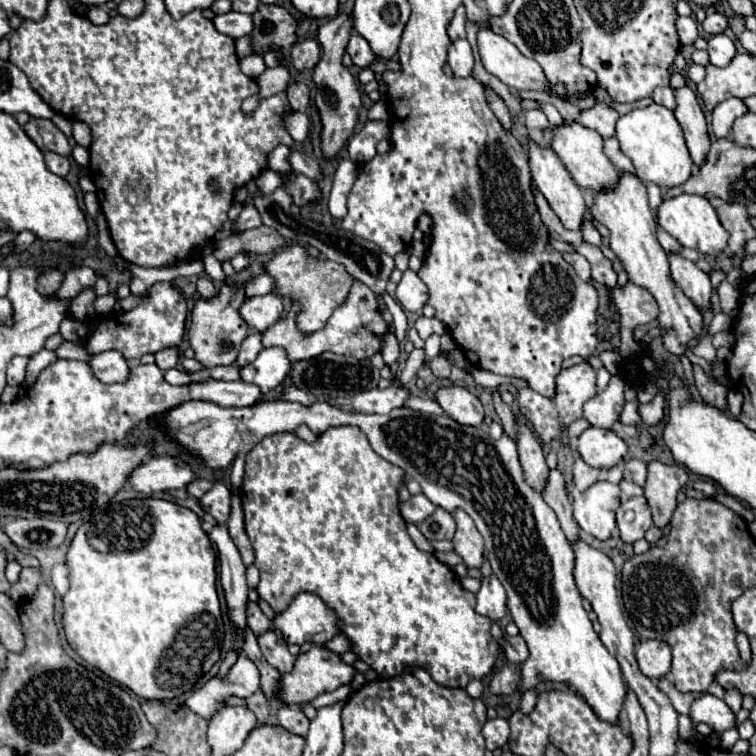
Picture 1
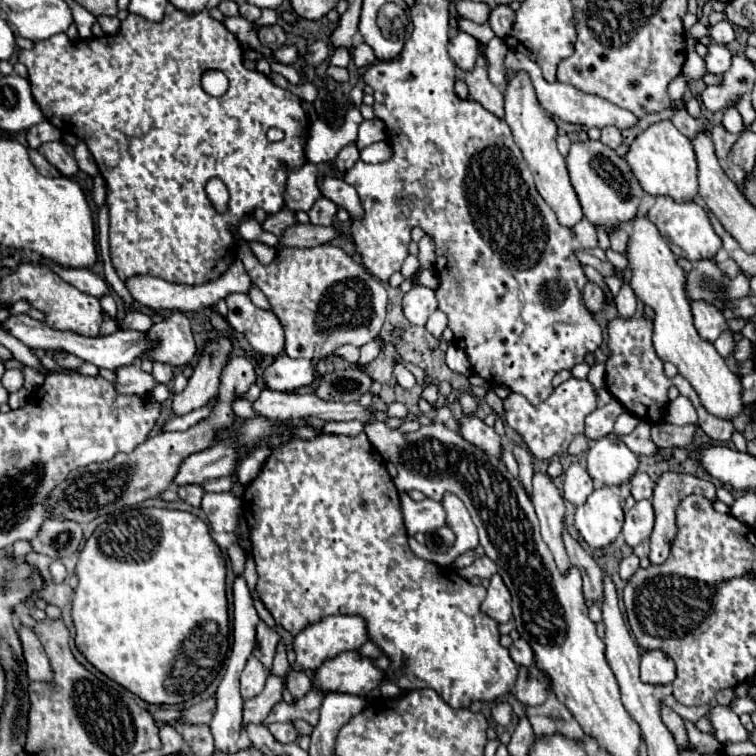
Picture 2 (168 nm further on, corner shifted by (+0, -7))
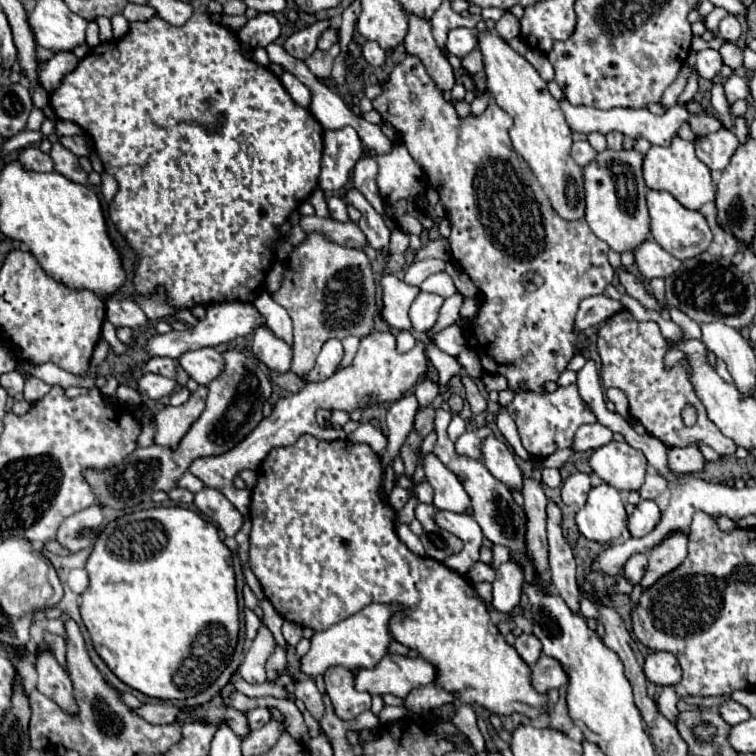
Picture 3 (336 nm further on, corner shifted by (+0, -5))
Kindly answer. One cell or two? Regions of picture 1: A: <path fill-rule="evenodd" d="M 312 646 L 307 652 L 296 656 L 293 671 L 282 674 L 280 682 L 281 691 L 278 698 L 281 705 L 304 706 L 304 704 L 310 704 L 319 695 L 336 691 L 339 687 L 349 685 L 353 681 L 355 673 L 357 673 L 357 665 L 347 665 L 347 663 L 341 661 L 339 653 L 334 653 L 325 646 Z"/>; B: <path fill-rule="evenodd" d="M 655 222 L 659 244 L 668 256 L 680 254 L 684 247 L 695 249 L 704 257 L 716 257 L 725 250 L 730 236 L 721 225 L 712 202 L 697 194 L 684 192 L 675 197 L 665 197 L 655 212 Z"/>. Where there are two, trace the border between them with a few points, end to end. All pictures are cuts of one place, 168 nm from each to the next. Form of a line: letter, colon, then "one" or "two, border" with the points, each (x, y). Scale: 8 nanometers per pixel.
A: one
B: two, border (658, 228), (660, 227), (667, 232), (681, 248)

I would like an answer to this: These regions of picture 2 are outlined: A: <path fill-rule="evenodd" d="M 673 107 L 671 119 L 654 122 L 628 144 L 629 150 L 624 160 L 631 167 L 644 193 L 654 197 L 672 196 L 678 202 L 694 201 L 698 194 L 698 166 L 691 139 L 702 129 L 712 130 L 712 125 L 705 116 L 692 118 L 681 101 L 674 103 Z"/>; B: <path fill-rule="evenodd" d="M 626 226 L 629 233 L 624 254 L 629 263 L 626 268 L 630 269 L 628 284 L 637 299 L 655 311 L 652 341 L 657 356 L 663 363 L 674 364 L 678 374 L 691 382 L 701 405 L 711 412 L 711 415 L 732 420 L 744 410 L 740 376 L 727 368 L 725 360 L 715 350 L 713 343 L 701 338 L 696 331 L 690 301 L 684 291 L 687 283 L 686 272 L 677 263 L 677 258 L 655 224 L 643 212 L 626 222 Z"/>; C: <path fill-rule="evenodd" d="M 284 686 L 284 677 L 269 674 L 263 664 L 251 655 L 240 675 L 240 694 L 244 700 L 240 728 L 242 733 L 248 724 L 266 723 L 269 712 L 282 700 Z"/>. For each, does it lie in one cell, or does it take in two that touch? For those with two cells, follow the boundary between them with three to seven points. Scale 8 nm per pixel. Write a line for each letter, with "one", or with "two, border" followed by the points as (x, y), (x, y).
A: two, border (670, 119), (679, 130), (690, 139)
B: one
C: two, border (269, 674), (262, 689), (256, 695), (244, 701)

